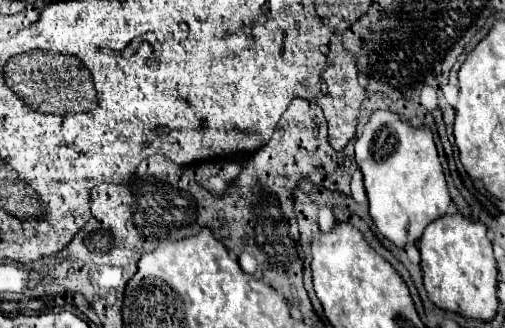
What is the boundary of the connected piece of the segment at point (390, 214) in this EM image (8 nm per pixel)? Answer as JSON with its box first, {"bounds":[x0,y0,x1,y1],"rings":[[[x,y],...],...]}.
{"bounds":[356,110,452,248],"rings":[[[378,110],[356,140],[356,164],[364,176],[374,226],[396,248],[416,244],[428,222],[448,212],[452,200],[428,128],[412,128],[398,114]]]}

